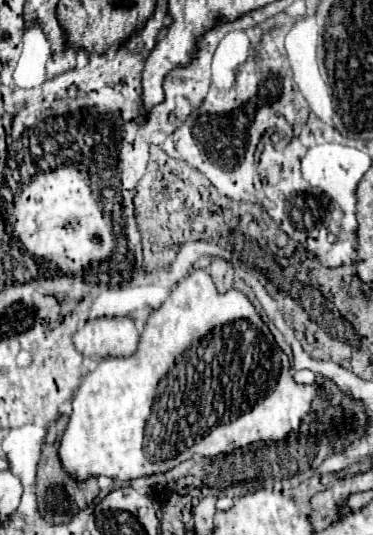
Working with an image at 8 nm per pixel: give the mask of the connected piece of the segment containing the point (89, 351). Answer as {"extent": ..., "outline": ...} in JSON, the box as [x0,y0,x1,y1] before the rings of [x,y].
{"extent":[74,318,138,360],"outline":[[[96,318],[74,334],[76,350],[92,360],[130,356],[138,346],[138,332],[130,318]]]}

